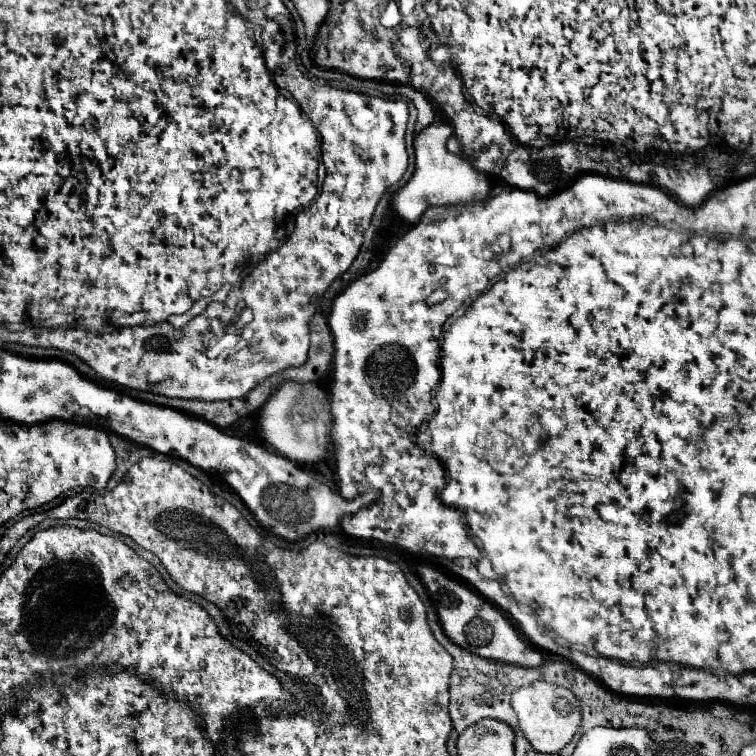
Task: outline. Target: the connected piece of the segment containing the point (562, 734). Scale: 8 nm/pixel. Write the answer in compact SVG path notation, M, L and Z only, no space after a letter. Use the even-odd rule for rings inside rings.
M534 682L532 686L520 688L518 692L512 694L512 706L518 714L524 736L538 752L548 752L548 754L560 752L572 740L582 722L578 698L568 688L550 682Z

